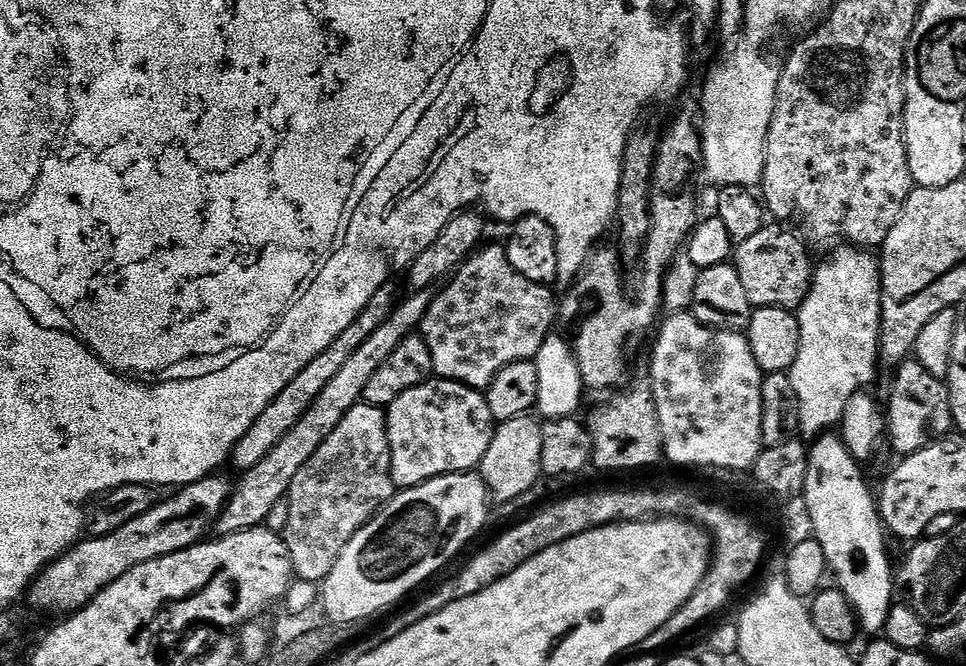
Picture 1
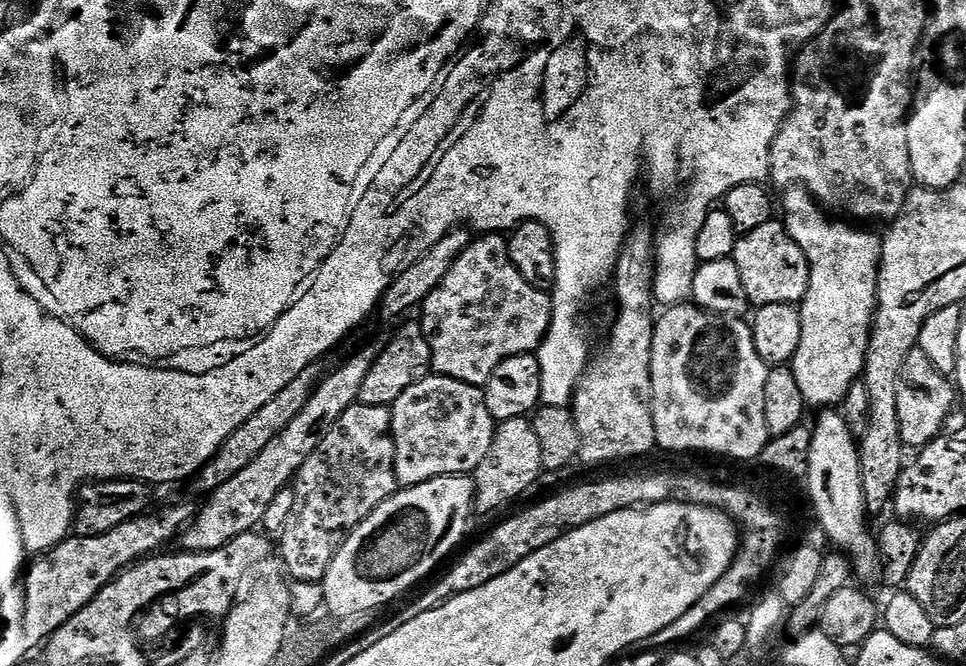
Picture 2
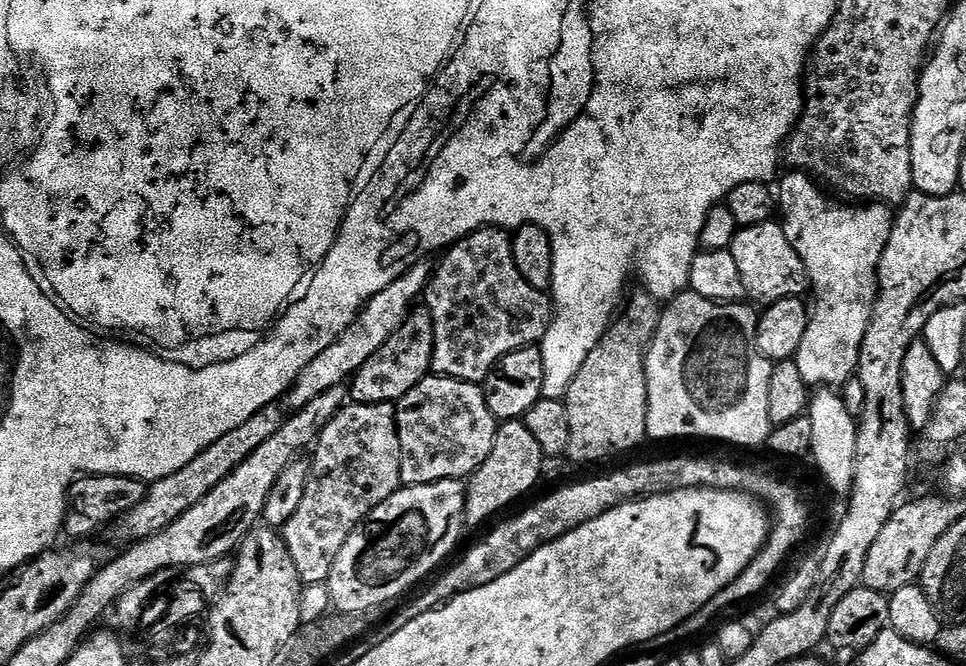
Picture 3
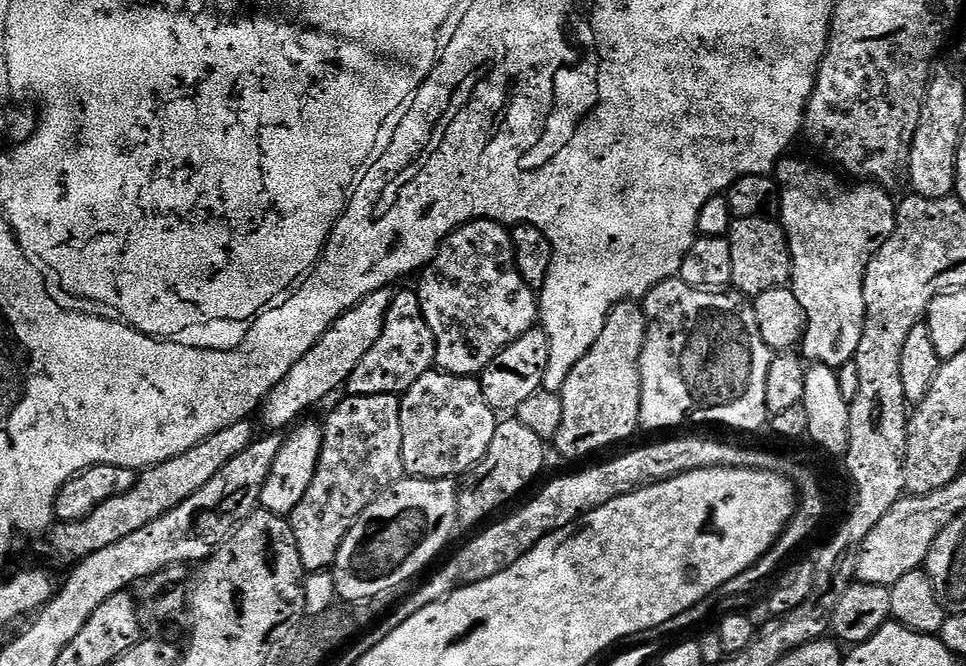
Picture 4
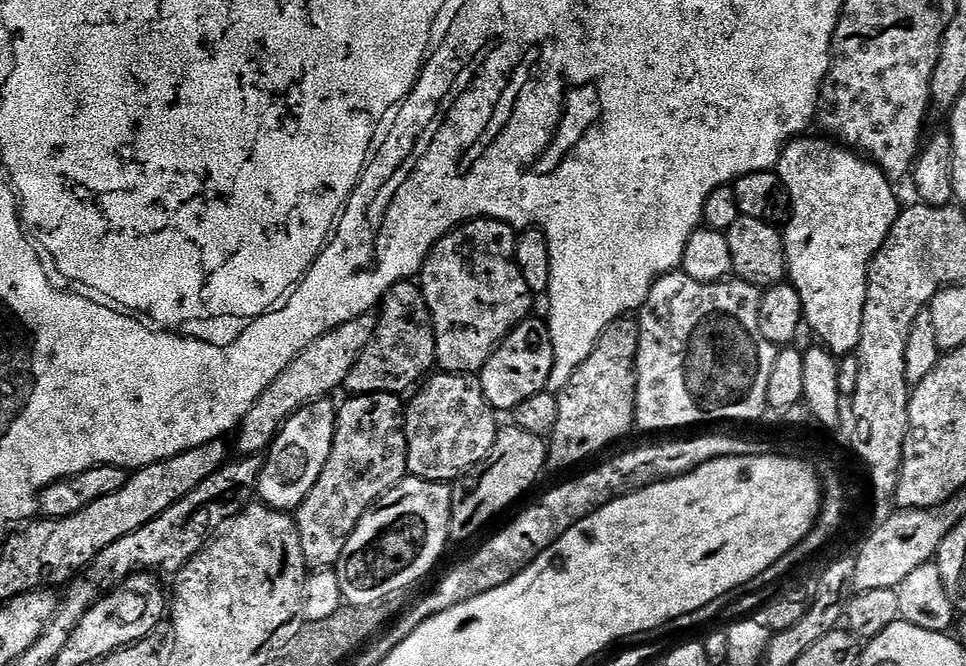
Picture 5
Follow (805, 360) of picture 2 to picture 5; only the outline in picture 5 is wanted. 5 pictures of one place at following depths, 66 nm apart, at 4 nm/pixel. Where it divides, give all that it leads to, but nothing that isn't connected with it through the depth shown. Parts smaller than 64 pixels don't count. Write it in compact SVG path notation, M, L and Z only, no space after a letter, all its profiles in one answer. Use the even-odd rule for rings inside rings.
M793 138L784 146L784 151L780 153L780 162L778 165L778 175L783 182L785 190L788 192L788 203L790 205L790 215L787 217L786 225L782 235L784 237L784 253L788 259L787 279L793 288L798 290L802 298L804 307L804 319L807 327L812 327L812 332L817 336L819 343L827 348L833 356L843 358L849 354L855 353L860 335L862 334L862 314L866 306L866 290L868 289L868 267L872 264L872 259L882 250L894 222L899 218L902 211L902 204L896 201L896 192L893 181L889 180L880 167L872 163L871 160L863 155L857 154L851 148L845 148L843 144L832 138L823 138L824 140L804 140L808 138Z

